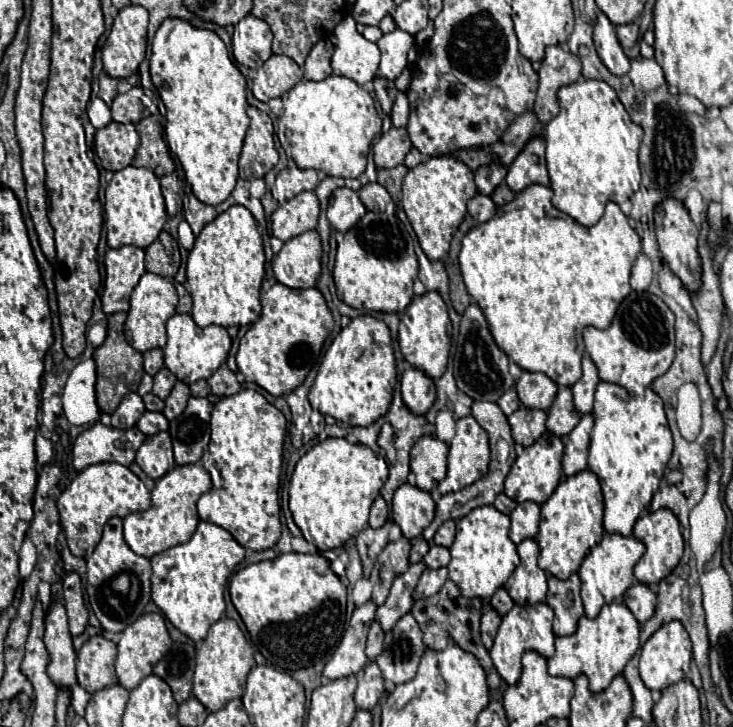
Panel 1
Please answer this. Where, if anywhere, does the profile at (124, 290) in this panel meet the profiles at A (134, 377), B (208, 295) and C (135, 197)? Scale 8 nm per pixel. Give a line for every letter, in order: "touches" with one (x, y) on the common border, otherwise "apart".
A: touches (116, 312)
B: apart
C: touches (127, 245)

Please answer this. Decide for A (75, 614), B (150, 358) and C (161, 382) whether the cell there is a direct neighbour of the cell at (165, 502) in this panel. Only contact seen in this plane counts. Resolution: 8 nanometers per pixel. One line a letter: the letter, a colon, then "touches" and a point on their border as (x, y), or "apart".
A: apart
B: apart
C: apart

